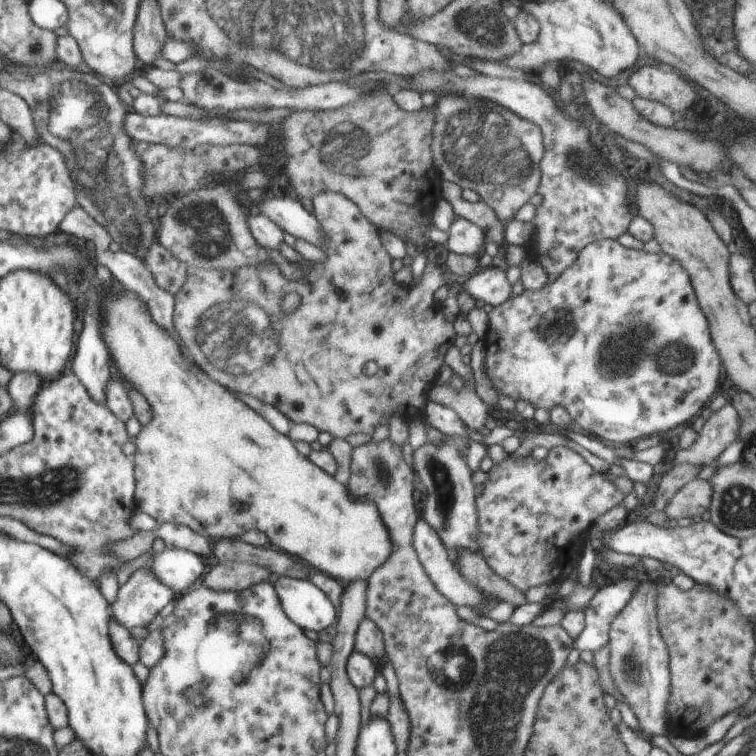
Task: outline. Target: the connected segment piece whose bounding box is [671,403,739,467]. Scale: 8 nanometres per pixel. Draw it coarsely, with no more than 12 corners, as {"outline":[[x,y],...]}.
{"outline":[[731,403],[711,412],[671,465],[711,465],[737,440]]}

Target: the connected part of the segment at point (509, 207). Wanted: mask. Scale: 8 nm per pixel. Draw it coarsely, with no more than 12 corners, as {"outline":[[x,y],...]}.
{"outline":[[443,94],[434,160],[501,224],[541,184],[541,128]]}

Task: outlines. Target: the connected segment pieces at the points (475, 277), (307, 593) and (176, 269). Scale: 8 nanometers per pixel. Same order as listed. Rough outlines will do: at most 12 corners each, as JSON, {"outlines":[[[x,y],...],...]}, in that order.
{"outlines":[[[499,261],[469,275],[463,290],[493,307],[512,294]],[[307,579],[274,583],[283,610],[316,634],[335,620],[335,608]],[[160,240],[144,261],[157,284],[176,295],[188,266]]]}

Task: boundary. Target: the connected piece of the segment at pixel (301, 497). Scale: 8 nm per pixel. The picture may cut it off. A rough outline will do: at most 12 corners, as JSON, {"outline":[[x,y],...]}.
{"outline":[[115,280],[105,342],[147,398],[137,510],[262,530],[340,583],[375,503],[212,379]]}

